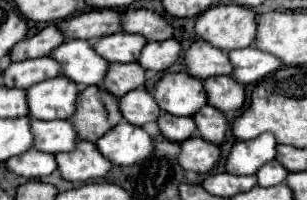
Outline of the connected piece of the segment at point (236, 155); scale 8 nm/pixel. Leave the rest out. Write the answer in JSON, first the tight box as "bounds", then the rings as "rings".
{"bounds":[225,132,277,174],"rings":[[[269,132],[253,140],[237,142],[225,160],[225,170],[229,174],[255,174],[265,162],[275,158],[275,146],[277,142]]]}

